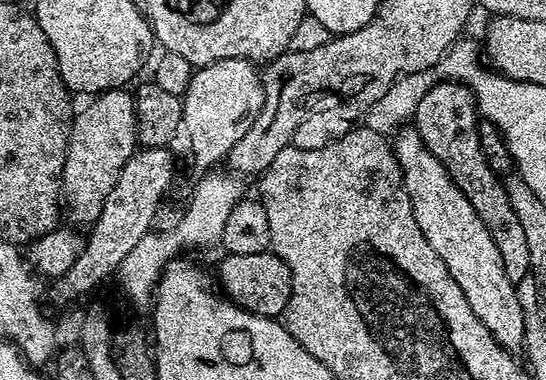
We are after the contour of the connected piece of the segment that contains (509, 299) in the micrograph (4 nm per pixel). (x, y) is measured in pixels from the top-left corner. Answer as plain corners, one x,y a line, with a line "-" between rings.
400,128
395,134
396,159
414,208
414,218
418,220
418,228
422,228
422,236
426,236
426,240
430,240
430,248
442,256
446,272
454,276
454,284
462,288
466,304
470,304
470,308
474,308
474,316
478,316
478,320
490,328
494,340
498,340
498,344
509,352
519,351
524,344
524,313
520,291
517,283
506,276
502,252
498,252
494,236
490,236
480,214
474,212
470,200
466,200
466,196
456,187
438,156
426,148
417,130

